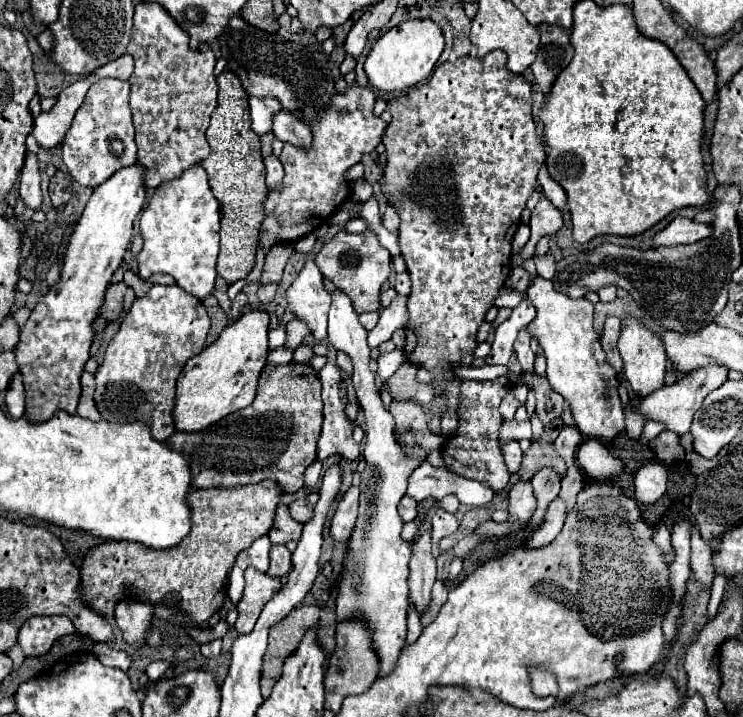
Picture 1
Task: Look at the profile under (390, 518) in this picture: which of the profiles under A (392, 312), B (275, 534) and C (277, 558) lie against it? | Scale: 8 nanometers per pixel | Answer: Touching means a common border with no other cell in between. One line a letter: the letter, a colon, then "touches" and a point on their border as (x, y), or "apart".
A: touches (367, 340)
B: apart
C: apart

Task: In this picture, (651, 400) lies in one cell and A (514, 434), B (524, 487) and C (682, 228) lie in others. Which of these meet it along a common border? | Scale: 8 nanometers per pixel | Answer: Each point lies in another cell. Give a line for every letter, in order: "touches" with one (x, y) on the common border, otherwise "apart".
A: apart
B: apart
C: apart

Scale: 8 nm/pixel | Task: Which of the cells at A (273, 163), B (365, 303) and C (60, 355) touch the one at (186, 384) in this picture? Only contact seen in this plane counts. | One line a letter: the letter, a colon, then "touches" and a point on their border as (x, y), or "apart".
A: apart
B: apart
C: apart

